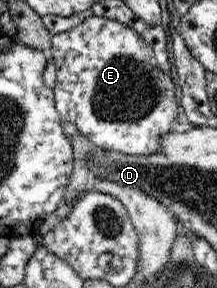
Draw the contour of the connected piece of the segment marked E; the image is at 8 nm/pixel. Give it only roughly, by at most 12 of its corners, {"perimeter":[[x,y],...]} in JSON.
{"perimeter":[[125,23],[52,35],[61,119],[92,144],[153,155],[178,106]]}

